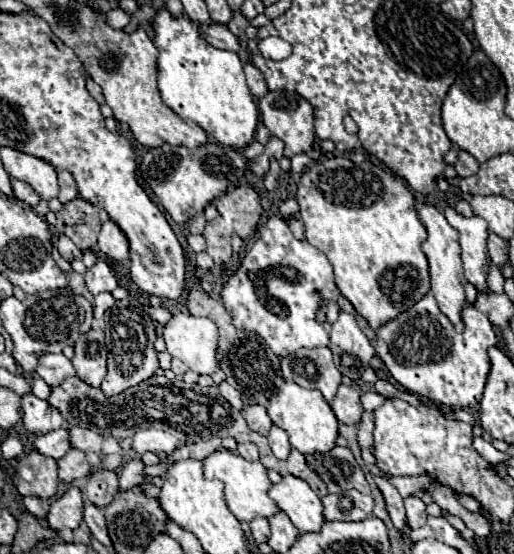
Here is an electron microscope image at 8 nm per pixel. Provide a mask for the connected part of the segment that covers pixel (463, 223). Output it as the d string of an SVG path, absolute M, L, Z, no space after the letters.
M447 207L445 211L447 221L451 227L459 231L459 243L461 243L461 259L465 267L465 279L473 283L479 291L487 289L487 269L491 265L489 253L487 253L487 223L481 217L461 217L455 213L455 209Z

